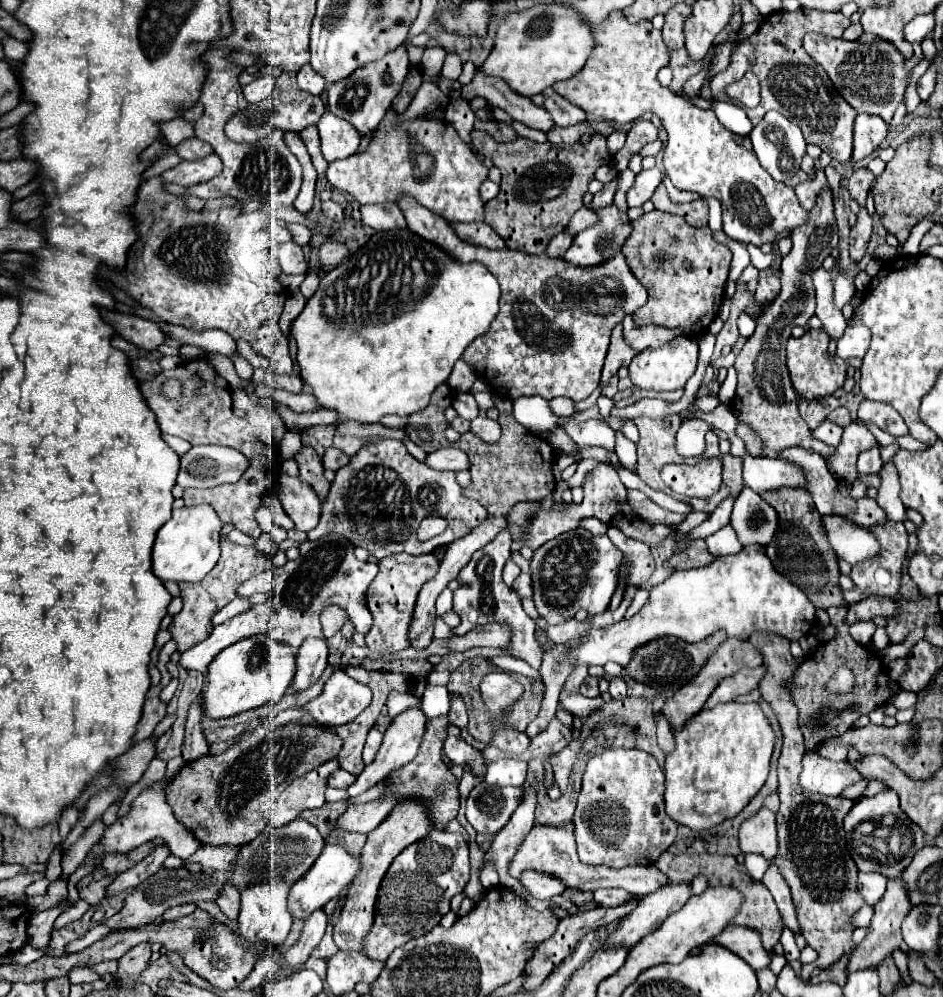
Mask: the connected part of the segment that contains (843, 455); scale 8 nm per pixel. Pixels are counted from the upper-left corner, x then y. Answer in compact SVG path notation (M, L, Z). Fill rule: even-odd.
M853 421L851 425L845 427L843 431L843 439L837 445L837 449L825 459L829 473L837 479L837 481L847 481L851 483L853 477L857 477L857 457L861 451L867 451L869 447L877 445L873 433L861 423L861 421Z

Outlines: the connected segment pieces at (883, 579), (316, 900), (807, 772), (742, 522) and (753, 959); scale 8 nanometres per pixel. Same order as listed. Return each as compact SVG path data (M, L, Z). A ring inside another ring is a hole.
M885 521L885 525L873 525L867 527L879 541L881 545L881 553L877 553L877 557L873 557L873 561L865 561L861 565L853 565L851 569L851 579L853 579L853 589L851 591L843 591L843 599L853 605L859 603L871 595L887 595L893 597L899 591L899 583L901 583L901 565L905 561L905 551L907 551L907 531L903 527L903 523L899 521Z
M325 845L323 853L315 861L315 865L309 869L309 873L289 889L289 913L293 913L295 919L309 917L315 909L321 909L327 901L335 899L345 885L353 883L357 873L359 873L359 857L349 855L345 847Z
M805 749L803 771L799 775L799 785L805 791L815 791L821 795L839 797L845 787L859 781L861 775L847 763L837 763L815 755L815 751Z
M743 489L733 505L731 527L737 531L743 545L767 545L777 529L777 513L757 493L753 493L753 489Z
M727 925L721 931L721 935L715 937L715 941L711 941L711 943L733 951L743 961L747 961L755 971L765 969L771 961L771 953L765 951L761 945L761 935L753 929L747 929L747 927Z

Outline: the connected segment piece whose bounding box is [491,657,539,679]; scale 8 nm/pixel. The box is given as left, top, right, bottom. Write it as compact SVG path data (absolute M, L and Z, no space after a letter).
M493 657L491 663L495 667L499 667L501 671L507 671L507 673L521 673L525 677L531 677L531 679L537 679L539 673L531 667L527 667L527 663L521 663L519 659L513 659L513 657Z

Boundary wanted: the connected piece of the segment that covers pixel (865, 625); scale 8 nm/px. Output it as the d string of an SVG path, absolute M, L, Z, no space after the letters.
M857 621L857 623L853 623L853 625L849 627L849 635L851 635L857 643L861 643L861 645L871 643L873 633L875 633L875 623L873 623L873 621Z

